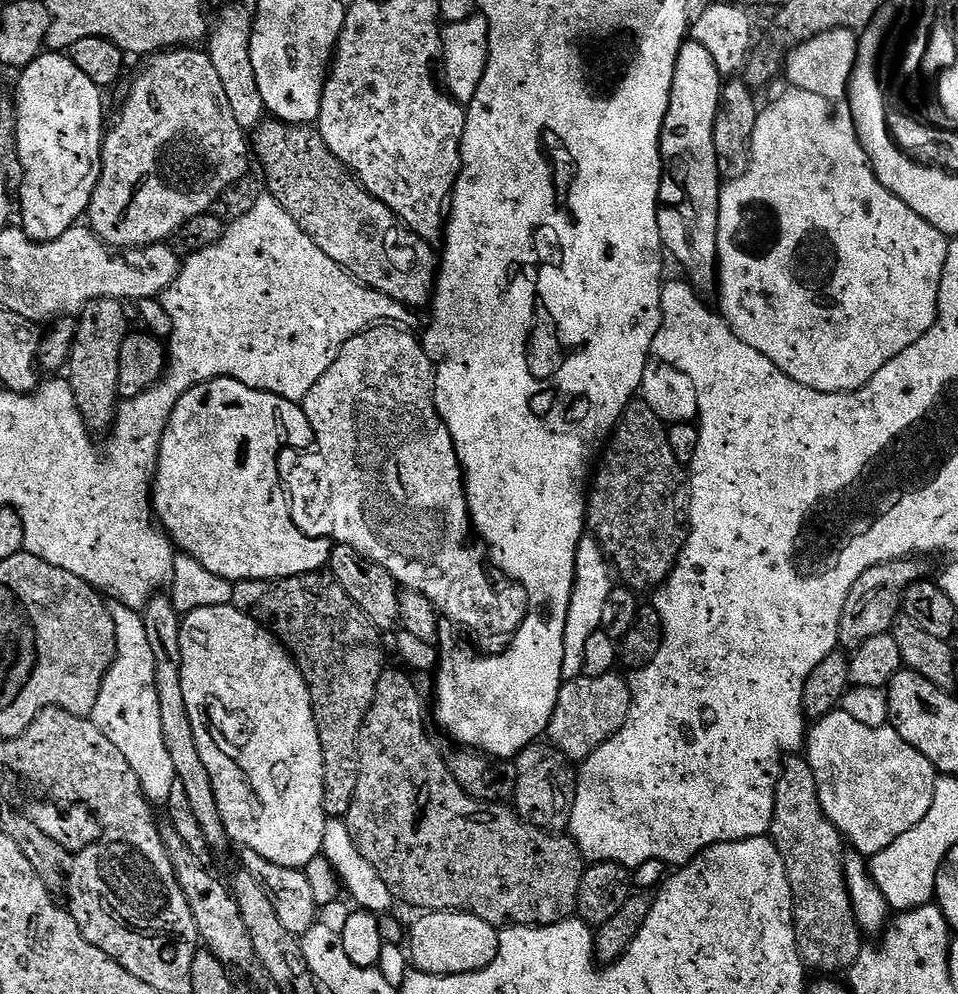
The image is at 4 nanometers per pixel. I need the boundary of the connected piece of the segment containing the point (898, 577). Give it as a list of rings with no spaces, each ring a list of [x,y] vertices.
[[[916,558],[891,560],[866,570],[866,574],[862,574],[858,582],[854,582],[840,619],[841,649],[854,650],[869,638],[878,638],[878,634],[891,633],[902,612],[904,592],[913,582],[925,575],[924,568],[918,561]]]

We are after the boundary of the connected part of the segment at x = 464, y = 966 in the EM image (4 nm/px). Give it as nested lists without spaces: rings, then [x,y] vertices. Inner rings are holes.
[[[424,912],[421,917],[413,928],[411,925],[406,940],[410,964],[415,971],[431,976],[453,976],[481,972],[494,962],[500,945],[500,932],[490,922],[482,922],[482,918],[469,912]]]

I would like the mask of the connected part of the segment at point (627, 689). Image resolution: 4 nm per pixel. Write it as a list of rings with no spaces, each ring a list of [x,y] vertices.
[[[615,671],[604,676],[580,675],[576,680],[565,680],[560,685],[558,706],[548,723],[547,739],[553,748],[573,762],[583,762],[598,746],[622,730],[632,709],[632,685],[627,679],[616,676]]]

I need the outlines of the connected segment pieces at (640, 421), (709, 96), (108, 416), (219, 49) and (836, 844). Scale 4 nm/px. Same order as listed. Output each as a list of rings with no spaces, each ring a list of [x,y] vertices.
[[[637,398],[626,406],[626,410],[622,414],[622,418],[616,423],[616,428],[612,431],[610,439],[607,441],[606,449],[608,453],[599,461],[598,467],[594,472],[594,479],[590,484],[588,494],[588,515],[586,517],[586,528],[591,535],[595,536],[596,541],[600,543],[600,549],[604,551],[604,555],[611,567],[621,576],[623,587],[633,590],[641,590],[640,588],[649,588],[655,590],[665,583],[668,575],[674,570],[676,559],[680,556],[680,552],[684,548],[685,542],[688,541],[688,482],[689,473],[686,471],[685,465],[678,462],[678,458],[674,458],[674,450],[670,450],[670,438],[668,437],[669,425],[664,423],[662,418],[658,418],[658,414],[654,414],[654,410],[650,410],[650,406],[646,406],[643,399]]]
[[[689,39],[681,48],[678,54],[678,62],[674,66],[674,82],[670,90],[670,102],[668,109],[664,115],[662,122],[662,130],[660,131],[660,160],[664,163],[664,177],[660,179],[660,203],[658,204],[658,230],[660,231],[660,239],[663,240],[665,249],[684,267],[683,275],[686,277],[687,283],[696,289],[697,293],[704,292],[715,293],[718,288],[718,206],[720,205],[720,189],[722,187],[722,173],[720,171],[720,163],[716,157],[714,150],[714,118],[718,110],[718,102],[720,101],[720,89],[722,87],[722,75],[718,70],[718,66],[714,64],[714,58],[710,56],[710,52],[705,46],[699,44],[698,41]]]
[[[98,298],[87,304],[76,320],[76,337],[66,365],[66,379],[74,390],[74,402],[78,402],[84,425],[93,434],[107,433],[111,429],[121,399],[118,361],[122,355],[122,342],[126,342],[130,331],[124,308],[125,305],[119,300]]]
[[[231,3],[220,8],[218,15],[220,17],[217,20],[215,17],[214,27],[207,37],[206,51],[210,62],[214,62],[214,71],[218,73],[218,78],[222,82],[223,88],[226,89],[226,99],[230,102],[230,110],[234,110],[234,118],[238,118],[238,126],[245,130],[255,130],[260,127],[266,113],[264,110],[264,95],[258,90],[254,62],[250,62],[250,38],[254,31],[254,16],[249,9],[247,12],[246,9],[239,8],[236,4],[231,5]]]
[[[792,754],[783,761],[782,771],[776,783],[770,838],[778,846],[778,854],[782,854],[782,862],[786,866],[790,882],[792,917],[796,920],[796,945],[800,947],[800,959],[809,969],[817,968],[820,974],[847,973],[860,953],[862,933],[852,909],[848,879],[844,876],[846,841],[826,818],[818,798],[818,782],[814,778],[814,770],[803,755]]]

